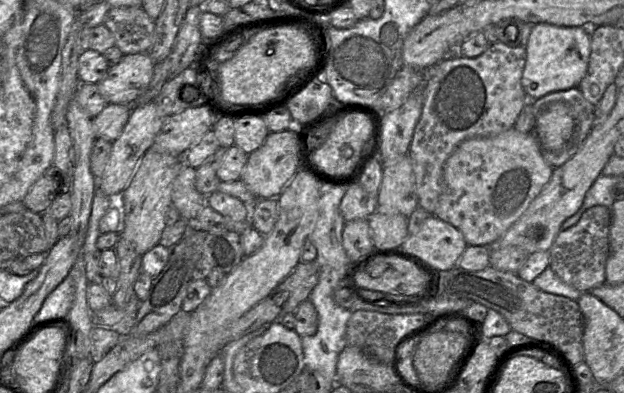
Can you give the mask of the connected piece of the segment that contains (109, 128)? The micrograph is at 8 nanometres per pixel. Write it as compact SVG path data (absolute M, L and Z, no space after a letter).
M106 104L103 110L92 118L96 138L103 138L109 141L115 140L127 123L130 112L131 105Z

